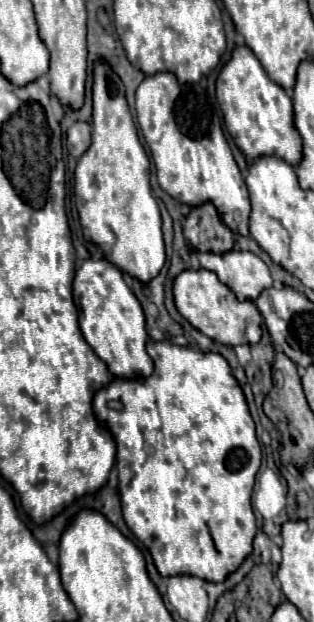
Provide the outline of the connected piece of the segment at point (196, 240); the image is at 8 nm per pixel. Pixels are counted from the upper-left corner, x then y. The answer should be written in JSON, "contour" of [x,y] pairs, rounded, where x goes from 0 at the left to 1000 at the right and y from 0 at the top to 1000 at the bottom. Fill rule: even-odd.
{"contour":[[[678,328],[615,334],[589,354],[583,379],[627,405],[717,408],[742,399],[742,373],[697,354]]]}

